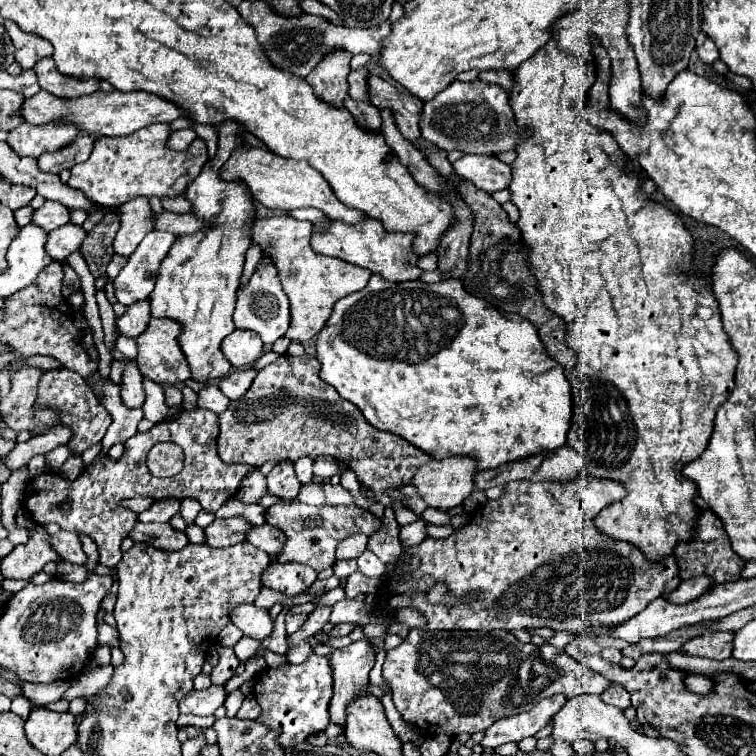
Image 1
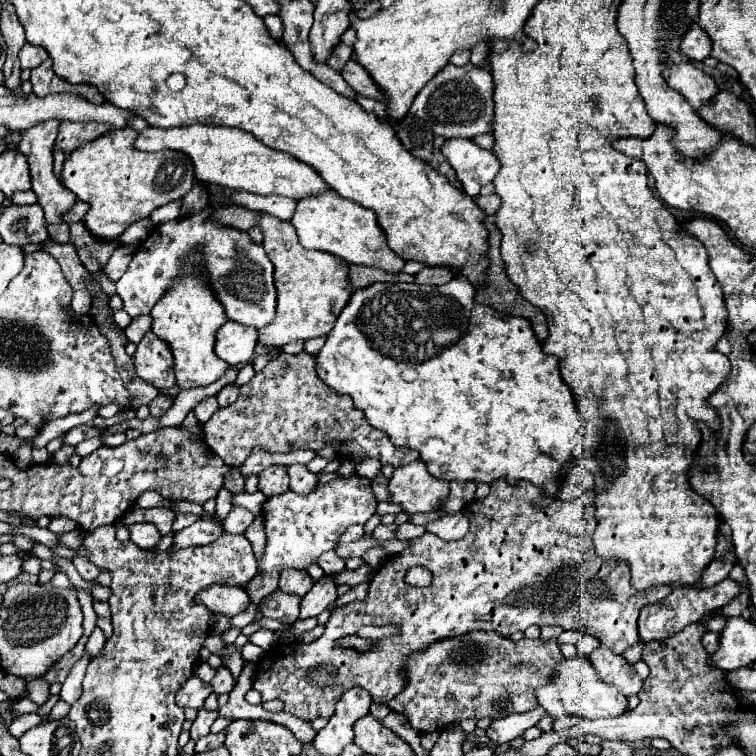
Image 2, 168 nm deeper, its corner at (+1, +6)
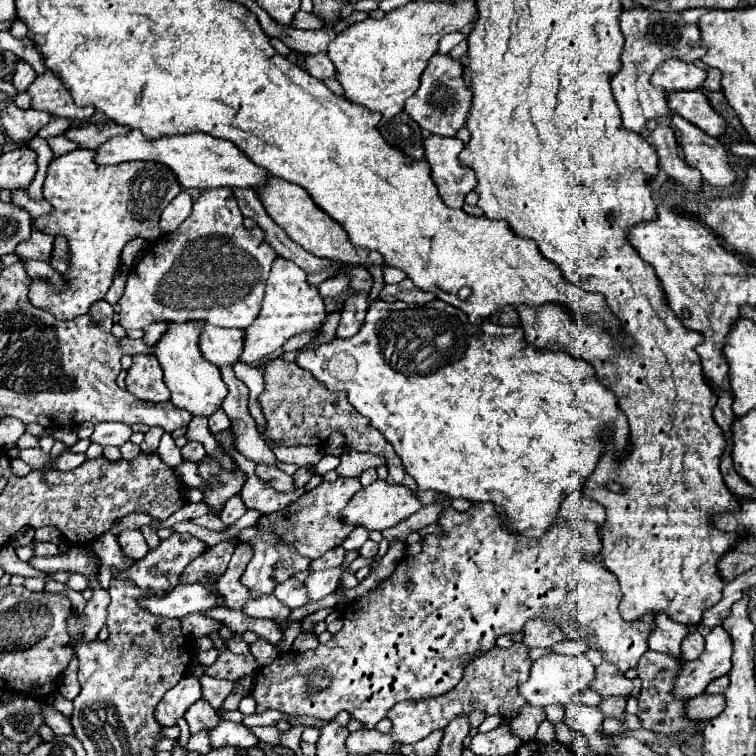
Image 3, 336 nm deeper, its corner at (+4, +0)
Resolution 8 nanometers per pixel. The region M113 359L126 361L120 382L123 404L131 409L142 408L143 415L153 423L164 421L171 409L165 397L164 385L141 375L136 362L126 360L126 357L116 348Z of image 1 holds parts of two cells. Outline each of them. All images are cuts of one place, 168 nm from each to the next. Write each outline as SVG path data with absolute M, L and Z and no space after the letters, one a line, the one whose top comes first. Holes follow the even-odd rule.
M114 349L114 360L125 360L126 367L124 368L120 396L123 404L131 409L142 408L146 399L145 390L143 389L142 379L144 375L137 368L134 361L126 360L126 357Z
M144 376L142 384L146 394L146 399L142 406L143 415L153 423L164 421L169 409L171 409L165 397L164 385L153 382Z

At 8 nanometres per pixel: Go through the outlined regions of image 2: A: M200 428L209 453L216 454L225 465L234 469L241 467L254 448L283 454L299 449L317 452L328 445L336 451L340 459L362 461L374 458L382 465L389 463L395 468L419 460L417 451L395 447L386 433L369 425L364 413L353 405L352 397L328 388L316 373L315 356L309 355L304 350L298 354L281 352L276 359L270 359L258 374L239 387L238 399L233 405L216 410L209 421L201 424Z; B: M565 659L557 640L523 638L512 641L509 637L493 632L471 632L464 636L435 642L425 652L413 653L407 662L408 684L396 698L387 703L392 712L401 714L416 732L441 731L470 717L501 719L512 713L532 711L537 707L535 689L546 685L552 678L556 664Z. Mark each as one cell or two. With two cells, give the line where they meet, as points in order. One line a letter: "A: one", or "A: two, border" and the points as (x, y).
A: one
B: one

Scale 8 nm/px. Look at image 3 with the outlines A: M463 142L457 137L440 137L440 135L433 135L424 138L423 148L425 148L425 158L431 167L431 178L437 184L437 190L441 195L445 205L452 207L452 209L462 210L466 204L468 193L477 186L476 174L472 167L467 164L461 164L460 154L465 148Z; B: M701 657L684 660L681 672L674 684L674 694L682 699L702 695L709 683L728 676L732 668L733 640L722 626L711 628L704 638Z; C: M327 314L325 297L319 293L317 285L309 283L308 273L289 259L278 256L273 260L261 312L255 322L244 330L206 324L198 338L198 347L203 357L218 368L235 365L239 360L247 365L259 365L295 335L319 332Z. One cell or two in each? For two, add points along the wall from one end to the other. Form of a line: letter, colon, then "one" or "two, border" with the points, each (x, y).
A: one
B: one
C: two, border (244, 329), (244, 343), (240, 360)

